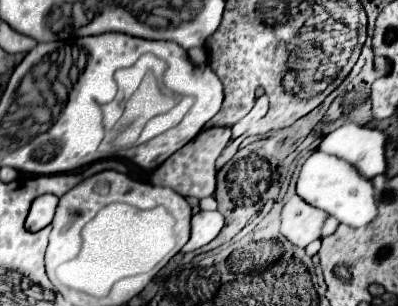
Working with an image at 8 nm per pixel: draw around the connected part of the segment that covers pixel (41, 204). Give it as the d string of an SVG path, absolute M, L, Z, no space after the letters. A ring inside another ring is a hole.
M43 194L43 196L35 198L31 208L29 208L27 220L25 220L25 228L29 232L37 232L37 230L45 228L53 220L53 212L55 212L57 200L59 198L53 196L53 194Z

